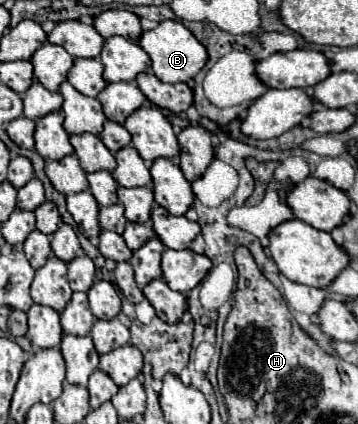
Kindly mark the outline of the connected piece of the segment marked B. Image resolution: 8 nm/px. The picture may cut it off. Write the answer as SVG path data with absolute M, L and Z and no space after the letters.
M163 20L155 30L143 32L139 44L149 54L151 68L161 82L189 82L209 60L207 48L179 20Z

